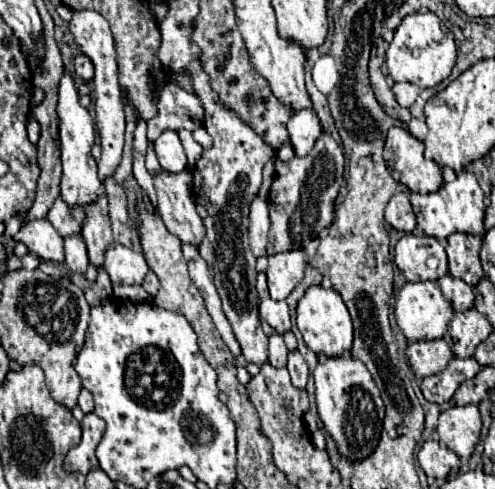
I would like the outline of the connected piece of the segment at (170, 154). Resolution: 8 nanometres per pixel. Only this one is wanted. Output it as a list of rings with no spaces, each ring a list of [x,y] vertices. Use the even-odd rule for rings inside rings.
[[[165,130],[155,142],[155,154],[163,170],[181,172],[187,168],[187,156],[175,130]]]

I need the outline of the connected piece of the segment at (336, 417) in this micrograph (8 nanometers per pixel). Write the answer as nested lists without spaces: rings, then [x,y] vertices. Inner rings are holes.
[[[321,354],[313,376],[315,376],[315,388],[317,388],[315,402],[317,402],[319,418],[323,420],[325,430],[337,442],[339,452],[349,460],[367,458],[379,442],[381,422],[385,416],[381,392],[375,386],[369,370],[365,368],[363,362],[347,354],[341,354],[335,358]]]

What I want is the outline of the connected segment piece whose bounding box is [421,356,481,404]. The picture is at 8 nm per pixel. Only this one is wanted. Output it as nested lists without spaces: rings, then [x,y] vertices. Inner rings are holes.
[[[451,358],[451,362],[447,364],[447,368],[439,374],[427,376],[421,382],[421,392],[429,402],[435,404],[443,404],[449,402],[455,394],[455,390],[459,388],[459,384],[463,384],[465,380],[473,378],[479,372],[479,364],[475,358]]]

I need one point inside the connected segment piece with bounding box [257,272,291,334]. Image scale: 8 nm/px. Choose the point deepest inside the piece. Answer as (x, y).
(276, 313)

